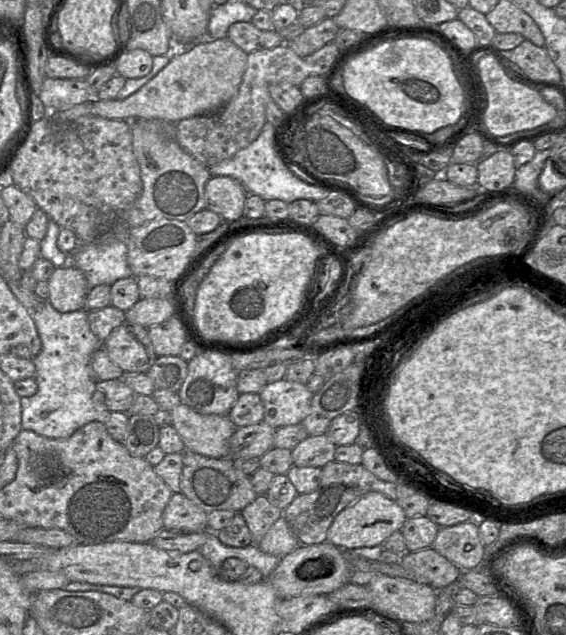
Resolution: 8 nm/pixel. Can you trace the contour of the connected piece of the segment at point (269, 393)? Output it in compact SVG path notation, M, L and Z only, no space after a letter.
M285 378L276 382L267 383L259 392L264 405L263 422L274 429L301 423L308 415L314 393L299 382Z

